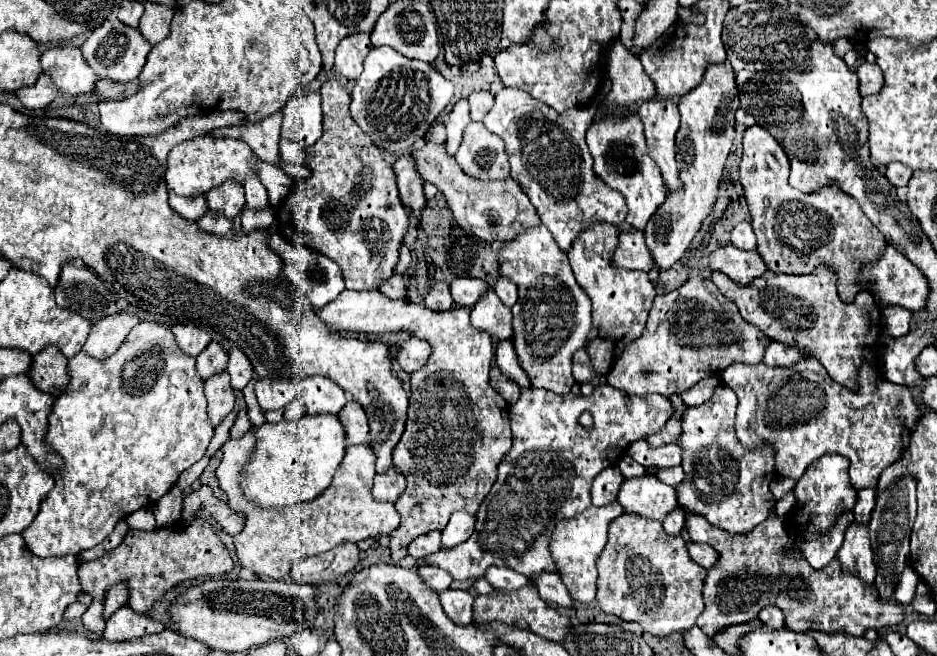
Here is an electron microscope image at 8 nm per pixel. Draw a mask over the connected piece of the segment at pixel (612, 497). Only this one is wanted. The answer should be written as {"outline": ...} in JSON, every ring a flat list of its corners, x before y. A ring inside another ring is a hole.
{"outline":[[608,467,602,473,598,473,598,477,594,479,594,485,592,485,592,503,604,505,604,503,616,501,622,481,624,481,624,477,618,467]]}

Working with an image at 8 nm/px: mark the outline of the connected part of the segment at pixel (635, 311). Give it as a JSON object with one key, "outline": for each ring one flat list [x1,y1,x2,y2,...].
{"outline":[[594,223,588,231,578,235,568,253,574,277,592,301,592,331,584,349,592,359,592,371,598,375,608,375,624,351,622,345,632,343,632,339,638,339,644,333,648,311,652,309,652,303,658,295,656,287,652,287,644,271,628,271,612,263,612,255,618,247,618,237,618,227,608,223]]}

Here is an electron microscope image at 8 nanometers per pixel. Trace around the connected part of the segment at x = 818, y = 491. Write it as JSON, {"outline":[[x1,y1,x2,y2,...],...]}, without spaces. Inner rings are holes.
{"outline":[[824,455,816,463,808,467,808,471,798,479,794,493,798,497,796,507,788,515,794,525,794,529,800,531,812,531,812,533,826,533,834,527,838,515,844,509,854,509,856,505,856,491,852,491,852,485,848,481,848,459,842,455]]}

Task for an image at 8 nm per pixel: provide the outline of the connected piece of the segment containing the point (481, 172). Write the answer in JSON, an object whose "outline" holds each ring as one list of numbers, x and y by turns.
{"outline":[[470,123,464,129,456,161,466,175,478,179,510,177,510,163,504,141,492,135,482,123]]}

